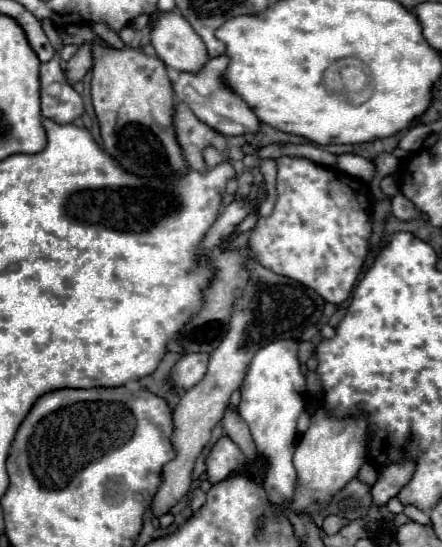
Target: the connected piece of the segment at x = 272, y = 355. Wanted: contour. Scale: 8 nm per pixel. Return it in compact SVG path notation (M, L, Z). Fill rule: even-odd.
M280 339L264 345L254 355L248 373L244 377L244 383L240 387L242 393L240 417L250 425L258 453L262 453L262 457L268 461L264 489L268 491L270 501L276 505L292 499L296 493L298 477L292 465L292 455L296 441L296 421L306 405L304 389L306 389L306 377L300 371L298 341L294 339Z

